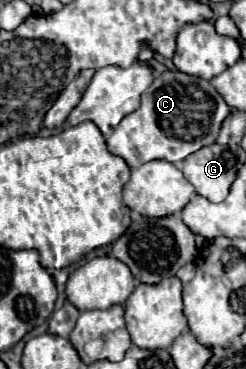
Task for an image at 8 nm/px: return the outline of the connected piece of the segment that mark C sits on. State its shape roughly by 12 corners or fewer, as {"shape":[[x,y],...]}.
{"shape":[[166,70],[106,144],[130,168],[214,144],[230,108]]}

